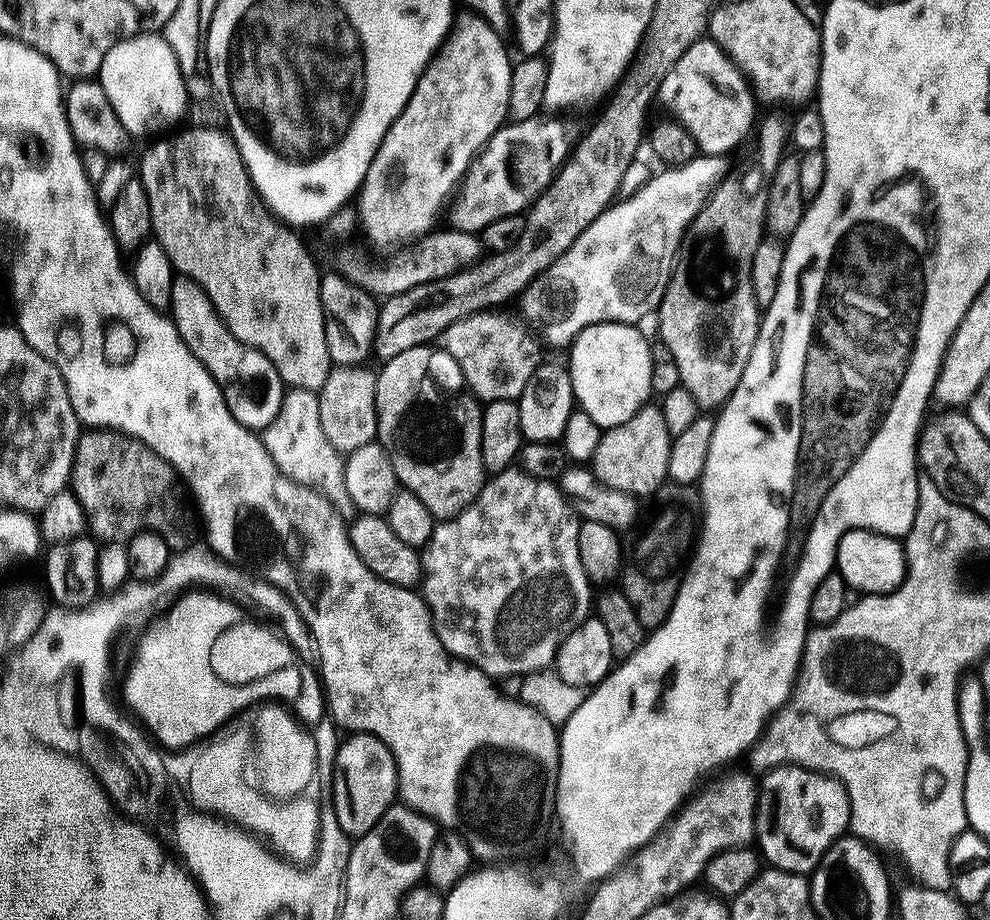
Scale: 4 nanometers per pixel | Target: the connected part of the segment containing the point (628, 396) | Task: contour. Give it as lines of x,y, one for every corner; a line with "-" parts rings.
611,322
607,324
592,324
590,327
580,331
576,339
573,340
570,345
572,357
566,360
566,367
568,372
572,375
572,395
575,403
578,405
579,411
590,414
590,418
594,418
594,422
601,430
607,430
619,424
625,424
638,409
645,407
645,405
649,403
648,396
651,397
653,395
653,390
650,386
650,354
652,350
650,347
650,340
647,340
647,338
639,332
640,330
639,327
631,324
613,324

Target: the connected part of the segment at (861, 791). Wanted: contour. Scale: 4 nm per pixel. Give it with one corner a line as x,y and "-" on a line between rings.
906,581
900,583
899,588
895,592
886,592
883,594
864,594
859,597
860,601
849,603
844,609
844,613
832,624
822,624
813,627
808,635
804,638
804,654
800,657
800,667
796,673
796,683
792,686
791,695
788,700
774,713
769,719
766,727
763,729
762,735
756,741
754,749
751,751
750,757
763,770
771,770
781,766
795,766
798,768
810,768
814,772
823,772
827,775
836,777
848,791
848,804
852,807
852,818
850,821
851,835
860,837
861,840
875,846
877,849
885,848
888,852
893,852
894,855
900,856
902,863
908,867
908,872
913,876
917,885
925,888
933,888
939,892
948,892
952,887
952,875
950,874
950,866
948,865
948,855
952,849
952,843
958,839
962,833
969,827
968,816
966,814
966,806
963,800
963,786
966,782
968,748
967,742
964,740
963,730
960,726
959,710
957,708
957,681
962,672
956,669
956,664
940,664
940,656
932,656
932,648
916,648
916,632
908,632
908,584

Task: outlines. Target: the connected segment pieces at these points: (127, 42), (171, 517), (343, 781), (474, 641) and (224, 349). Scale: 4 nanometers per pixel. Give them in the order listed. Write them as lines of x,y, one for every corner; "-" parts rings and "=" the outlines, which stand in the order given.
141,34
120,39
106,54
98,73
98,82
106,98
110,98
114,114
118,114
122,126
132,138
148,136
151,132
167,133
169,131
167,128
178,123
190,108
186,77
180,73
180,67
174,58
174,50
170,50
170,46
160,34
=
119,430
85,431
76,441
70,491
76,495
76,501
82,506
87,531
97,541
127,542
137,532
149,530
157,532
172,550
188,548
197,543
198,512
186,491
186,485
180,473
171,462
159,456
149,444
143,444
137,436
130,436
127,432
=
352,732
349,737
341,742
340,748
338,744
330,761
330,799
334,802
334,814
338,814
338,826
342,826
345,836
359,838
380,821
397,799
396,763
391,750
377,736
=
513,466
504,472
495,473
485,483
479,496
468,509
447,522
440,522
432,529
432,541
427,544
423,553
424,574
422,577
422,595
432,615
432,625
442,642
442,646
458,660
466,660
476,665
493,678
499,676
516,676
523,678
530,672
543,672
553,667
556,651
560,643
577,628
582,621
589,619
590,609
594,604
593,585
588,579
586,570
582,570
582,558
578,550
578,534
581,521
578,519
569,499
560,490
559,483
551,480
540,480
537,476
=
183,274
177,275
172,281
170,319
182,342
186,342
190,354
194,354
194,358
198,358
198,362
202,362
204,369
216,379
232,417
244,428
263,430
270,426
284,401
284,380
278,370
274,370
266,354
246,346
241,340
234,338
234,334
230,334
204,289

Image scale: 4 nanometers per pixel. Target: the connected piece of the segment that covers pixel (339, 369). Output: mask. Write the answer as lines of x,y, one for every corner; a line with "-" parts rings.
337,364
332,367
326,382
319,390
320,417
322,418
322,430
329,442
347,454
358,450
362,446
373,443
376,435
376,378
377,373
371,372
364,364

